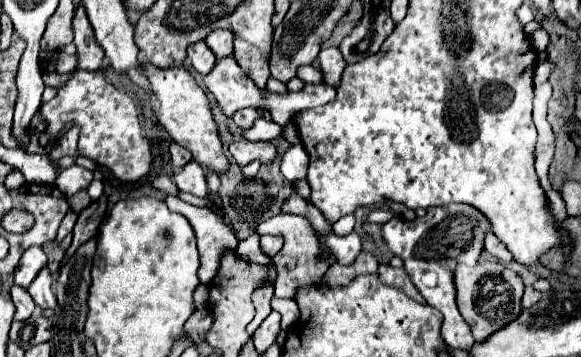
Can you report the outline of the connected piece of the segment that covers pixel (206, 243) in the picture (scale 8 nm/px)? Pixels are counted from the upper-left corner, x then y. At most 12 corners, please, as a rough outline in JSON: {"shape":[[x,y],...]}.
{"shape":[[168,195],[170,211],[196,231],[200,283],[208,285],[236,235],[206,207]]}

